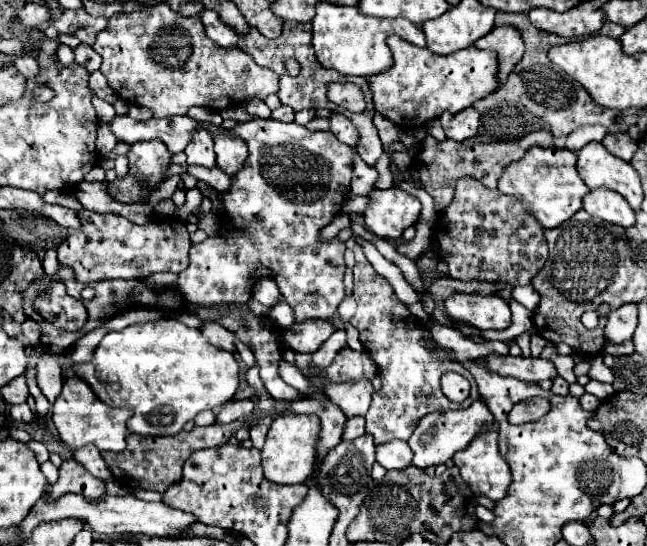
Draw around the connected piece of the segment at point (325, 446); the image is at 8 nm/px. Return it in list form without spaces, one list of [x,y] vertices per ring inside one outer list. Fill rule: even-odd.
[[[304,399],[304,401],[296,401],[290,405],[292,413],[316,413],[320,417],[320,433],[318,433],[318,459],[316,459],[316,471],[320,467],[320,463],[324,461],[324,455],[328,455],[328,451],[332,451],[340,441],[342,441],[342,433],[344,433],[344,423],[348,421],[346,415],[340,411],[340,407],[334,407],[332,401],[314,401],[314,399]]]

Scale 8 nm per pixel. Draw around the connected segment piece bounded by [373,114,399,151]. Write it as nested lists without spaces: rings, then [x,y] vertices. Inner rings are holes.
[[[375,114],[373,123],[378,129],[380,140],[382,141],[383,150],[387,151],[392,143],[399,141],[399,127],[380,114]]]

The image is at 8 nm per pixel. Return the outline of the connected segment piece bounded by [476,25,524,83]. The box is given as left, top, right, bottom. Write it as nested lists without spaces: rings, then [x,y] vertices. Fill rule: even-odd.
[[[506,25],[494,27],[494,31],[490,31],[486,37],[476,41],[476,47],[486,47],[486,49],[492,49],[498,53],[498,57],[500,57],[500,73],[498,73],[500,83],[506,81],[512,67],[524,55],[524,41],[520,39],[520,31],[516,31],[516,27],[506,27]]]

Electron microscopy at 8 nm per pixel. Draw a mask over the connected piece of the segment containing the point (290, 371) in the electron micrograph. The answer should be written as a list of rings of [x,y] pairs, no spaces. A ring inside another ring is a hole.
[[[282,361],[282,367],[280,367],[282,371],[282,375],[280,377],[284,377],[284,381],[288,383],[288,385],[292,385],[294,389],[298,389],[298,391],[314,391],[312,387],[310,387],[310,383],[308,383],[308,379],[298,371],[298,367],[294,367],[294,365],[290,365],[288,361]]]

